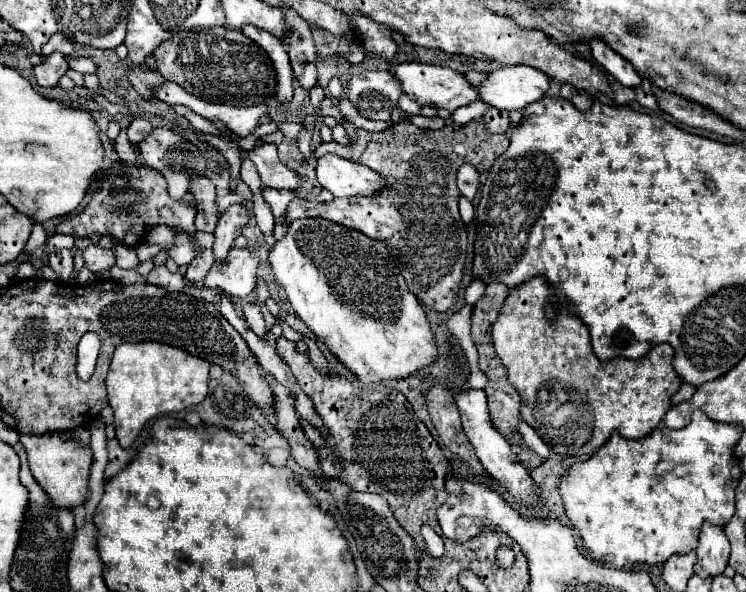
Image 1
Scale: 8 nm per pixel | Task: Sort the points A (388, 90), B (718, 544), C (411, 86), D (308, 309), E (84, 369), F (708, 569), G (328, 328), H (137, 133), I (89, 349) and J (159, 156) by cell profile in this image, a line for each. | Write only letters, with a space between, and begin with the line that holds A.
A
B F
C
D G
E I
H
J

